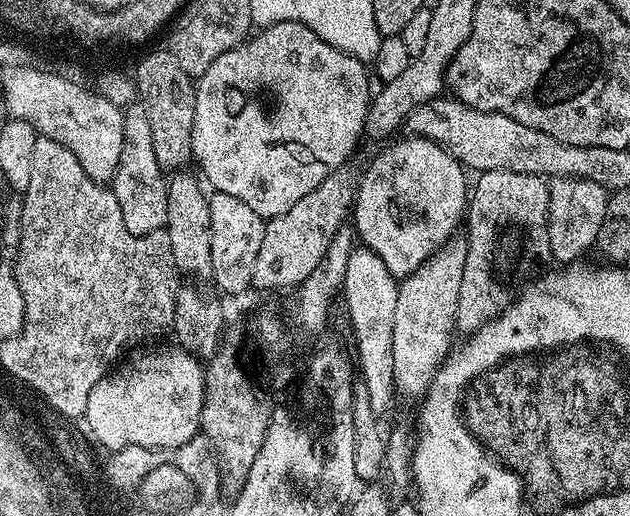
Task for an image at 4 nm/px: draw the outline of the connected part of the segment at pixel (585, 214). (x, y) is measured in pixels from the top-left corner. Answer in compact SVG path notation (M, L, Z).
M555 178L549 183L550 220L546 223L550 237L550 258L558 264L577 262L586 249L593 247L600 236L600 224L604 224L604 212L608 208L608 192L595 182L580 178Z

